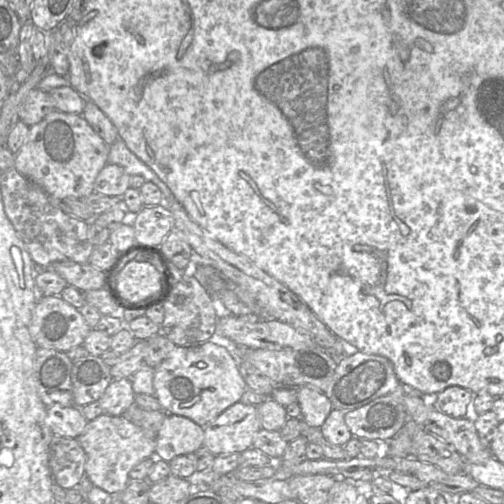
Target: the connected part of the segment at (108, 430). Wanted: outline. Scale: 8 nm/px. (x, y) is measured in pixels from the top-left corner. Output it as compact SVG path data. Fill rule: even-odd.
M102 414L88 421L84 431L76 439L86 453L85 475L90 482L112 496L120 494L128 485L129 472L144 459L156 457L156 435L128 421L123 415Z

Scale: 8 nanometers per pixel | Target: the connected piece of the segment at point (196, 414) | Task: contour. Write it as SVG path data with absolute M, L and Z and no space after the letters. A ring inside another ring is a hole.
M212 341L190 347L177 346L154 369L155 396L162 410L187 417L201 427L205 427L227 408L239 402L247 389L238 368L238 359L227 347Z

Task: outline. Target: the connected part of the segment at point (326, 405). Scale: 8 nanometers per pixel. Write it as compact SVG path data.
M310 385L298 388L298 403L302 419L310 426L321 428L334 409L324 392Z

